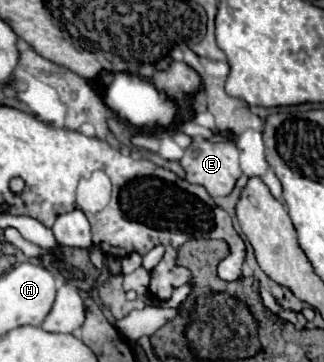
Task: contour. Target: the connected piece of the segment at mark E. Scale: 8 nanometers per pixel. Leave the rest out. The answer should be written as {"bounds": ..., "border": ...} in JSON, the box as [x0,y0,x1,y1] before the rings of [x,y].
{"bounds":[180,140,242,198],"border":[[[194,140],[180,164],[186,170],[188,182],[204,186],[212,198],[218,198],[228,196],[242,176],[238,156],[240,150],[232,142],[212,144],[208,140]]]}

